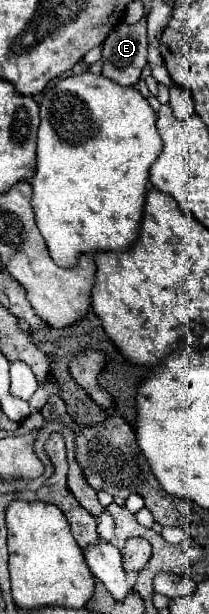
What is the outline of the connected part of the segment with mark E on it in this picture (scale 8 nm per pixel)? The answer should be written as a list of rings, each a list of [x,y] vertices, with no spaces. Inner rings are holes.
[[[141,20],[137,24],[121,22],[103,42],[103,76],[121,84],[121,86],[133,86],[143,72],[143,66],[147,64],[147,22]]]

